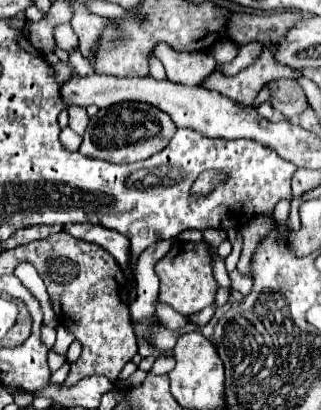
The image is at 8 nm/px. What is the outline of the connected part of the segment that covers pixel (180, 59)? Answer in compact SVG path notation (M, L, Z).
M157 43L153 53L165 65L167 79L173 83L183 83L183 85L197 85L201 79L205 79L207 69L213 71L217 63L211 51L177 53L167 43Z

